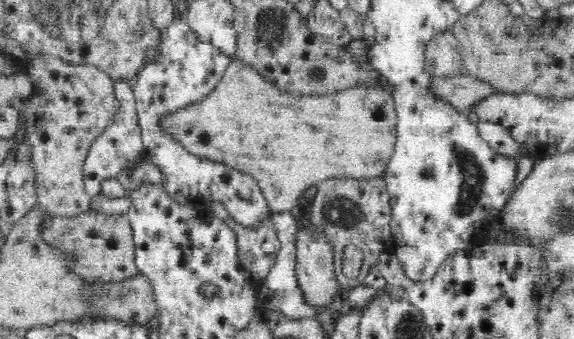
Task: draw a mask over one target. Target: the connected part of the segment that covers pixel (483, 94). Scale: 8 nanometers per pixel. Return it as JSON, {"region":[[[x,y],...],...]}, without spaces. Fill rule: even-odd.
{"region":[[[471,74],[432,78],[433,91],[444,101],[451,103],[457,110],[471,114],[484,100],[498,93],[497,88]]]}

